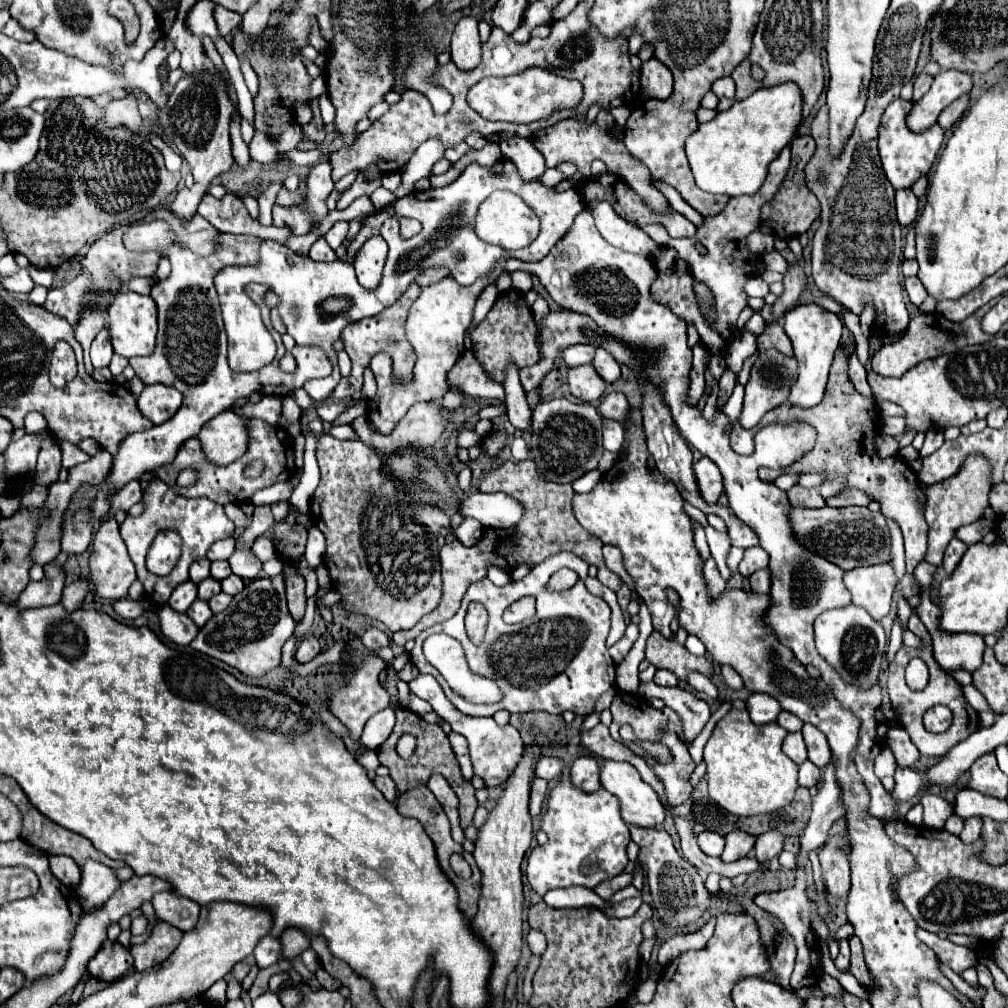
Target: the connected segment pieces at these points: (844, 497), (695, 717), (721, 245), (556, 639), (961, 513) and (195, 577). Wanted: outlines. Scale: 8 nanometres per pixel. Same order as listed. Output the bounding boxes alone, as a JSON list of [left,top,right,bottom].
[[826,489,872,507],[638,681,710,743],[642,145,790,343],[409,553,616,717],[926,453,992,567],[190,559,210,583]]

